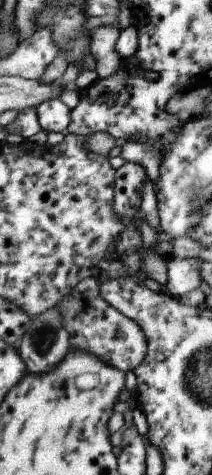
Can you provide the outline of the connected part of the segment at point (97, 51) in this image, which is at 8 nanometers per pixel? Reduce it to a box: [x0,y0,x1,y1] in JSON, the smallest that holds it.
[89,24,120,78]

